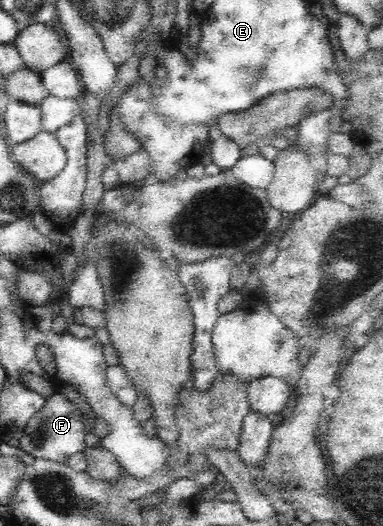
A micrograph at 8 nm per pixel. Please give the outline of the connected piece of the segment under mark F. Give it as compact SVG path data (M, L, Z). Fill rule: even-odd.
M54 393L47 397L41 410L37 410L27 422L19 447L35 458L59 463L66 463L70 456L82 452L86 447L85 433L88 425L81 411L75 406L63 393Z

